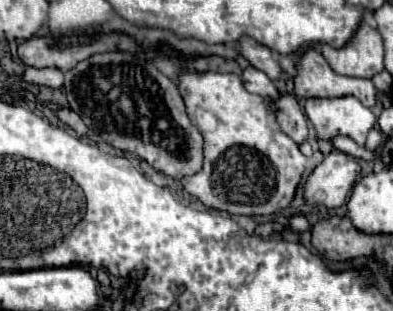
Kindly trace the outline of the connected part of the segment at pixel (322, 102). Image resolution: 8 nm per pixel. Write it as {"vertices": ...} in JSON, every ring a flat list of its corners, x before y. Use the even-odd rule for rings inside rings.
{"vertices":[[357,97,339,99,307,99,305,115,313,123,317,137,329,141,333,135,347,135,355,143,365,145,377,117]]}

